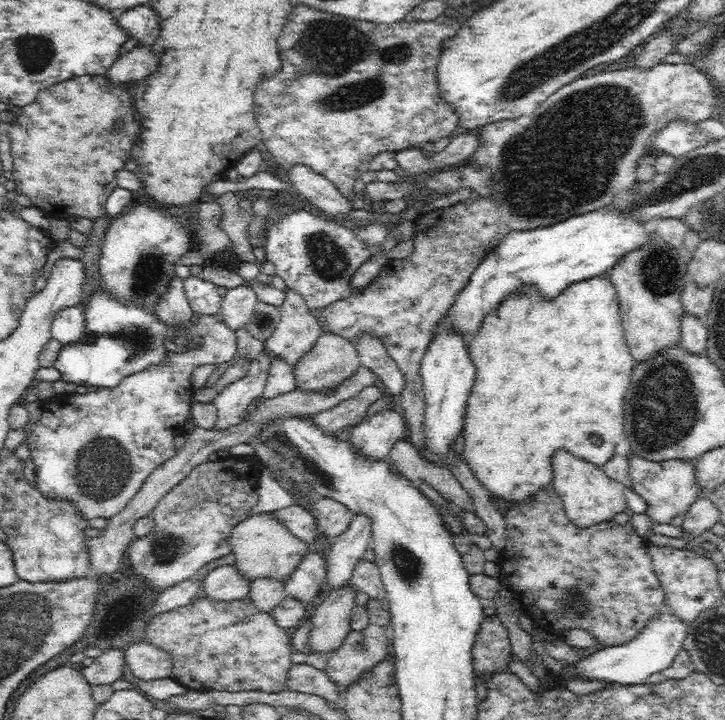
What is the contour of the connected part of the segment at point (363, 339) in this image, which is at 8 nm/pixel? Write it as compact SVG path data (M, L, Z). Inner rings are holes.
M362 333L356 340L359 362L376 373L392 395L400 395L406 379L397 362L388 355L384 343L370 333Z

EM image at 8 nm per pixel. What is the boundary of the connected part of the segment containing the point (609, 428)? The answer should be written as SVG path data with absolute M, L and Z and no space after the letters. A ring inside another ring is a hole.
M608 273L581 282L574 282L574 284L565 288L560 296L556 296L552 300L545 300L533 286L518 286L518 292L512 292L496 310L486 314L478 332L468 339L468 350L476 370L474 384L471 388L472 392L468 396L466 416L464 416L463 458L476 479L480 481L482 486L488 488L492 498L498 497L513 504L532 501L539 491L547 488L549 484L553 484L552 459L550 458L560 448L564 448L570 454L593 463L600 469L603 469L608 460L615 455L616 446L621 440L625 439L622 406L624 406L624 394L630 386L630 376L632 376L632 370L634 370L634 358L630 356L630 350L626 346L620 314L617 290ZM590 434L598 434L602 438L602 444L599 446L592 443Z

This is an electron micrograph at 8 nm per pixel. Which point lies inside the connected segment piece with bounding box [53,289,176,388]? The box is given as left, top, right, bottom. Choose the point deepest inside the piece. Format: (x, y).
(122, 339)

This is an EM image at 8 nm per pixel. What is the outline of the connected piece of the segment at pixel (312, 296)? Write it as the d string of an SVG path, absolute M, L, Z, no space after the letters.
M304 207L283 210L268 226L266 243L262 248L266 253L267 261L276 267L275 274L284 280L287 288L302 295L310 309L326 308L336 300L348 298L353 294L350 278L356 274L362 264L380 254L380 244L368 245L358 240L354 229L342 226L335 222L334 218L328 218L324 214L314 214Z

